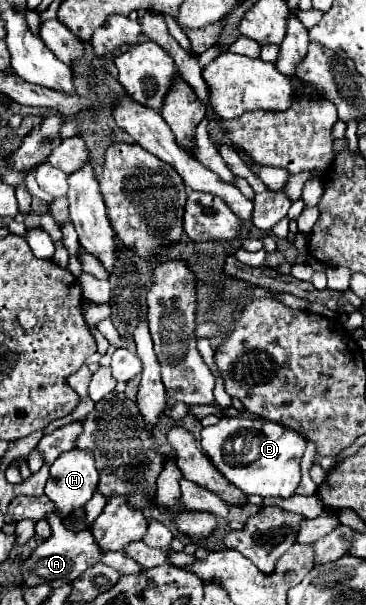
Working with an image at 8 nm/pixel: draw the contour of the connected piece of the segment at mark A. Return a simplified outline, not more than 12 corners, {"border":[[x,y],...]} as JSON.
{"border":[[53,529],[21,567],[29,585],[69,585],[95,563],[121,575],[145,567],[125,551],[101,549],[89,529]]}

